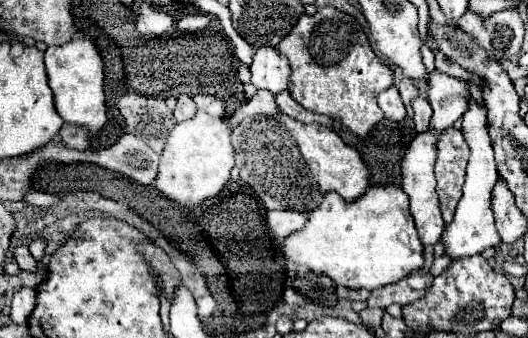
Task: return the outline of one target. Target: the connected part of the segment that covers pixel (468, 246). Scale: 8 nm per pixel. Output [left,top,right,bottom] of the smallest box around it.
[440,97,502,261]

